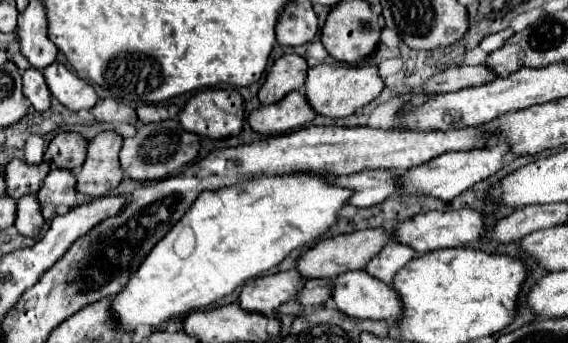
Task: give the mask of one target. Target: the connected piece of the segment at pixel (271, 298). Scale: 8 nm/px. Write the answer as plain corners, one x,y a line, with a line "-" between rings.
295,269
263,275
243,285
243,291
239,293
237,301
243,311
273,315
275,309
281,303
293,299
301,287
303,279

